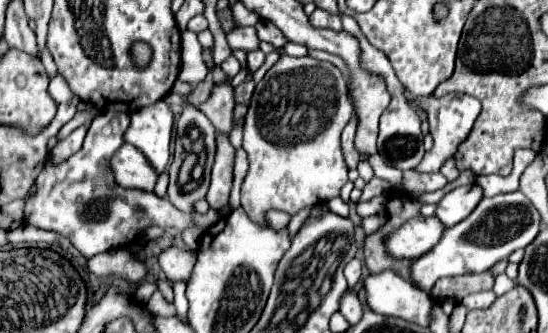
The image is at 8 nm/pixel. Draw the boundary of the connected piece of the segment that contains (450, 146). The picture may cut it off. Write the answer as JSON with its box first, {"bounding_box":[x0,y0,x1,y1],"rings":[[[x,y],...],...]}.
{"bounding_box":[405,89,481,173],"rings":[[[405,89],[405,97],[409,97],[409,103],[413,103],[413,105],[417,105],[417,107],[421,107],[425,111],[431,133],[433,133],[433,141],[435,141],[433,149],[429,153],[425,153],[421,165],[417,167],[417,173],[435,173],[457,151],[459,143],[465,141],[465,137],[471,133],[475,120],[481,112],[481,102],[463,93],[449,93],[449,95],[441,97],[441,99],[415,97],[407,89]]]}

